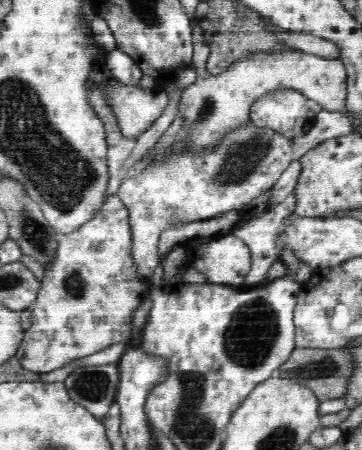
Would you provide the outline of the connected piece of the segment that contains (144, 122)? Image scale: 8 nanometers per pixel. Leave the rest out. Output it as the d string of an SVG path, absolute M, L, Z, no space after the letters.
M95 42L95 47L99 47L99 52L97 52L95 54L95 60L92 61L92 72L89 73L89 76L87 78L87 90L89 90L89 92L93 91L93 90L99 90L99 91L103 91L104 94L104 98L107 99L107 106L111 107L111 110L113 111L113 113L115 113L115 118L117 119L117 123L119 123L119 128L121 129L122 135L124 137L127 138L139 138L139 136L141 136L141 134L143 134L143 132L147 132L147 130L149 130L149 128L151 128L151 124L153 124L153 122L155 122L155 120L157 120L157 118L159 118L159 116L161 116L161 114L163 114L163 110L165 110L165 108L167 108L167 104L169 104L169 95L167 93L165 93L162 89L143 89L141 87L138 87L138 85L133 85L133 84L121 84L117 79L115 79L115 77L113 77L113 75L111 75L111 69L107 69L106 67L106 54L109 52L109 50L106 50L105 48L100 48L100 46L98 46L98 43Z

